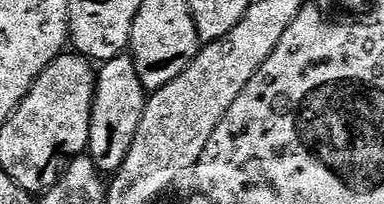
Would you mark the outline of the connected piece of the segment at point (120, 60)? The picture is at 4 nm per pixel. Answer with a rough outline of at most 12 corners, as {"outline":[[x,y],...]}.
{"outline":[[129,54],[97,68],[88,154],[123,165],[148,92]]}

